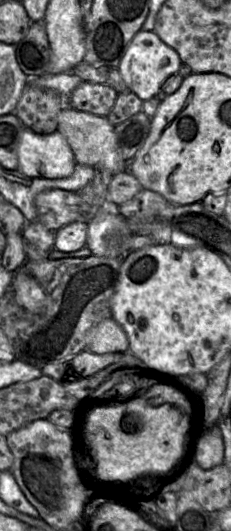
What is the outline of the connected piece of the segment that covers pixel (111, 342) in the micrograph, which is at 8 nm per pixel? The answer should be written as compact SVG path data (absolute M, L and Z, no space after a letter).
M109 317L89 331L86 350L96 354L122 353L129 350L129 341L119 323Z

